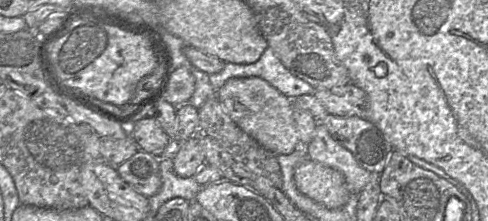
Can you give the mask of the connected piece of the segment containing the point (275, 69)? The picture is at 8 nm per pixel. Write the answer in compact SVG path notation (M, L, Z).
M269 46L254 63L225 63L220 72L209 75L209 81L217 97L217 91L228 79L250 76L262 78L289 99L294 99L304 94L314 95L315 89L309 83L293 75L281 63Z

